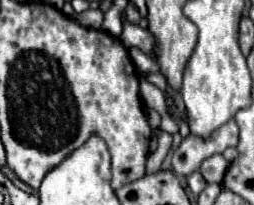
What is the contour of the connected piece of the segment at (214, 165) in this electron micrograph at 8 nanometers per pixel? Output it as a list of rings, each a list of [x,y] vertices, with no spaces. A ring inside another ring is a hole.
[[[213,155],[209,159],[205,159],[199,167],[199,171],[203,173],[203,177],[207,179],[207,183],[221,183],[225,169],[229,167],[229,163],[225,161],[223,155]]]

